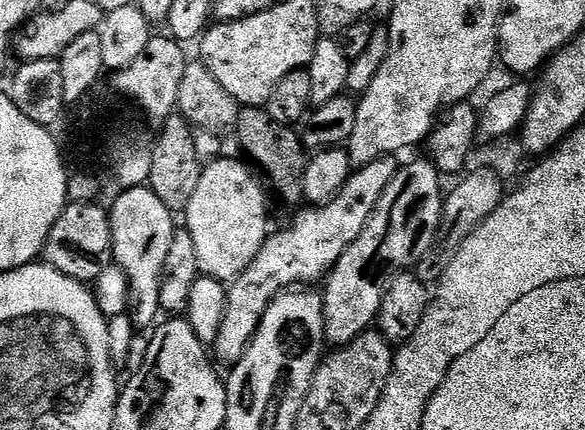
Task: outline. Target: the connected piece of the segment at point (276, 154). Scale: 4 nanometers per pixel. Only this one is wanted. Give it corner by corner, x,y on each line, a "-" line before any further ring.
243,107
238,119
236,141
263,168
263,172
260,172
260,183
273,199
275,196
282,204
301,205
304,200
302,183
308,150
302,145
301,135
294,131
291,125
276,122
276,118
269,116
265,107

